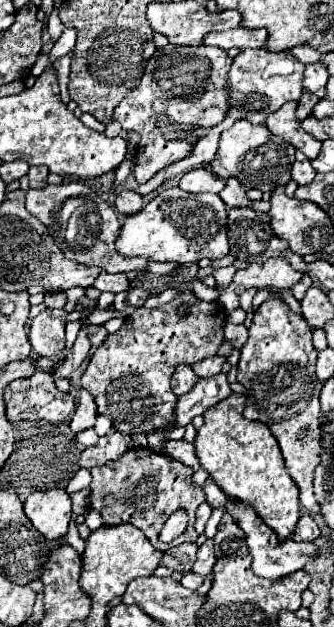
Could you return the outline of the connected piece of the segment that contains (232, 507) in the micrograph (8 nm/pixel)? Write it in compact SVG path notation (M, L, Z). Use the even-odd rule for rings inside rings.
M228 499L226 511L240 523L242 531L246 533L246 543L250 547L250 555L254 557L252 569L258 577L280 579L280 577L286 577L290 573L296 573L296 571L304 569L304 565L308 565L308 561L314 559L314 555L316 555L316 545L314 543L296 543L290 537L286 541L278 541L274 531L262 519L256 519L256 515L252 513L252 507L246 507L246 505L242 507L240 503Z

